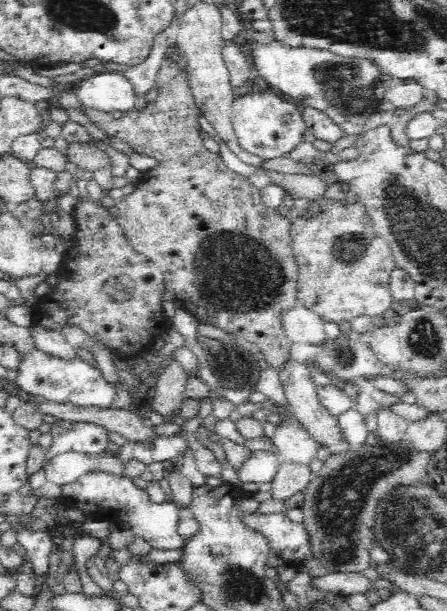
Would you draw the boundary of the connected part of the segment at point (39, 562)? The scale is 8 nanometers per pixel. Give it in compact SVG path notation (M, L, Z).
M22 529L16 532L17 542L26 549L33 563L34 573L42 575L48 573L48 558L54 548L50 531Z

